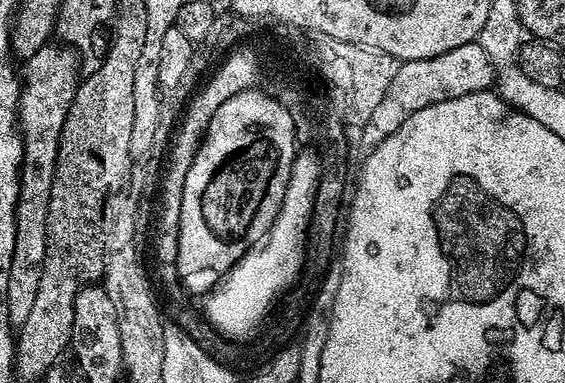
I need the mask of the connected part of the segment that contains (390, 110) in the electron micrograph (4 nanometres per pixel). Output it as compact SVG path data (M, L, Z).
M478 40L465 43L461 47L453 47L453 51L445 51L441 55L402 62L397 75L393 75L393 83L389 83L389 91L385 91L385 99L377 103L373 115L369 115L369 119L362 125L360 133L363 134L359 141L364 145L364 150L370 151L395 131L408 115L416 113L421 107L466 93L491 89L494 85L494 67L490 65L489 55L485 55Z

